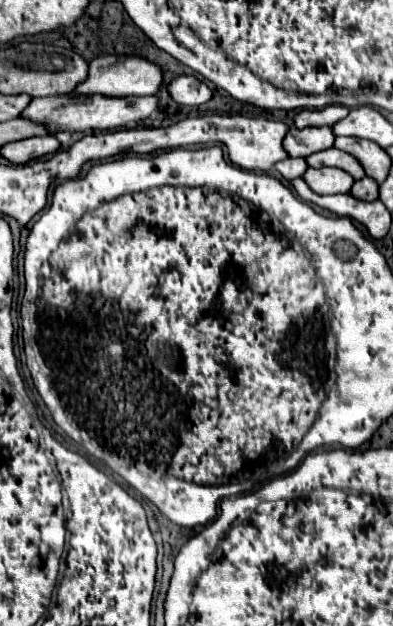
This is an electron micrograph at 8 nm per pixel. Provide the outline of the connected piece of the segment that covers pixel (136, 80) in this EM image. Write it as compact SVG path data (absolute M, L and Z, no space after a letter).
M102 55L90 61L90 73L84 83L76 87L74 93L102 93L110 97L128 97L128 95L156 95L162 85L162 67L158 63L140 59L140 57L126 57L126 55Z

